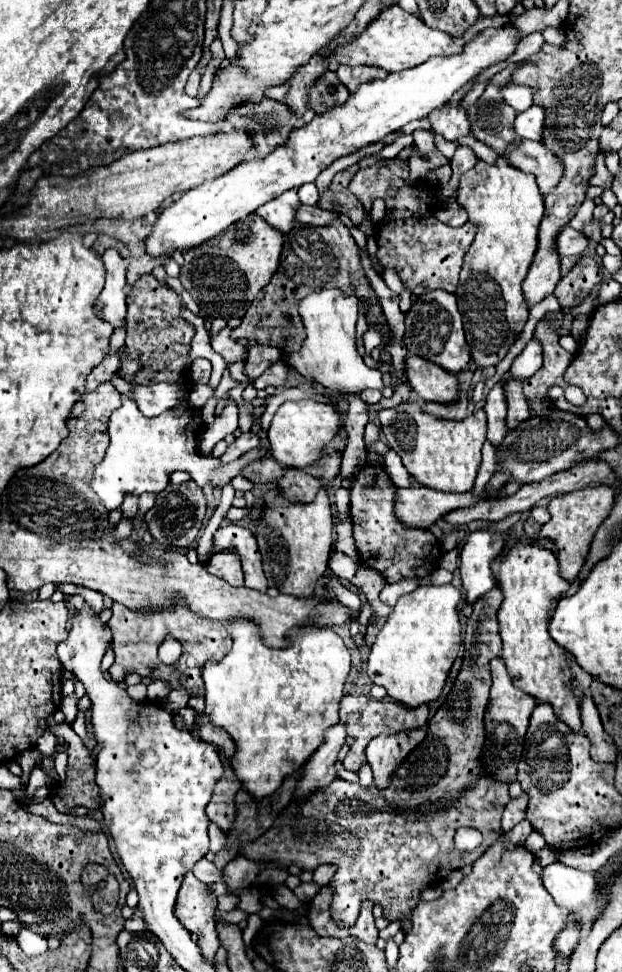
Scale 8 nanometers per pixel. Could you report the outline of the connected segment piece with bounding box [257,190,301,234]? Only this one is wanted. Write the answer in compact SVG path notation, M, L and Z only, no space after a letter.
M297 190L285 192L283 196L271 200L269 204L257 208L257 216L261 216L275 230L279 230L283 234L289 234L289 230L293 228L295 212L297 212L299 204L301 202L299 202L299 196L297 196Z

